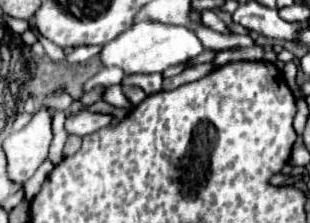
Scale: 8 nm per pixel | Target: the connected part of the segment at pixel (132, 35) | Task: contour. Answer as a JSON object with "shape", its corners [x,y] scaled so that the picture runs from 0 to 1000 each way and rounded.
{"shape":[[[452,94],[368,184],[342,193],[323,229],[323,265],[335,300],[387,300],[406,327],[523,327],[535,300],[581,291],[619,256],[639,256],[645,238],[658,238],[658,202],[613,130]]]}

